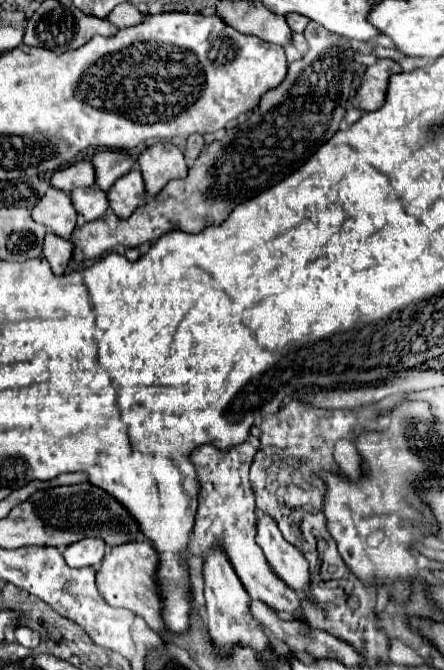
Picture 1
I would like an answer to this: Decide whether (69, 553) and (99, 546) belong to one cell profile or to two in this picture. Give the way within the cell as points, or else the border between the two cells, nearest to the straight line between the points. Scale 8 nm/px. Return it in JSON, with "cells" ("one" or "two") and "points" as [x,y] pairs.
{"cells":"one","points":[[79,561],[97,554]]}

